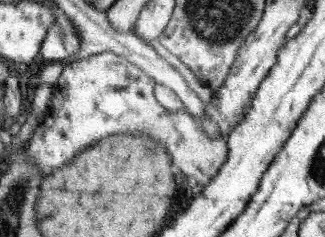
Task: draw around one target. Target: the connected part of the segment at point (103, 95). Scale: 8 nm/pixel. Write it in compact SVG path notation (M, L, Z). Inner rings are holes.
M103 52L100 54L91 55L87 58L77 59L76 61L69 62L68 64L64 63L64 68L60 77L58 78L57 83L54 86L53 92L53 108L47 112L47 117L45 117L45 121L40 123L31 135L30 140L28 141L28 145L25 146L27 151L27 156L29 158L33 158L37 164L40 166L40 171L42 171L42 175L51 175L54 170L57 170L59 167L65 166L65 164L70 163L77 155L81 154L81 151L87 150L90 146L93 146L94 143L99 142L100 139L108 138L111 135L121 134L121 133L136 133L136 135L148 135L150 139L153 139L155 143L161 143L163 147L169 147L169 155L173 155L173 171L177 171L177 173L183 173L183 175L187 175L187 177L191 176L195 178L195 181L201 183L204 187L208 185L209 182L212 181L213 178L220 171L220 167L224 166L224 164L228 160L228 144L227 140L222 138L211 139L205 132L203 132L203 126L199 124L195 118L193 118L189 113L171 113L171 111L167 111L159 101L155 98L154 87L156 87L156 82L152 77L149 77L145 73L141 73L140 69L136 66L136 64L129 62L125 58L115 55L115 53L111 52Z

